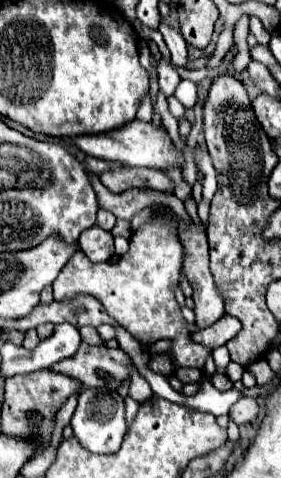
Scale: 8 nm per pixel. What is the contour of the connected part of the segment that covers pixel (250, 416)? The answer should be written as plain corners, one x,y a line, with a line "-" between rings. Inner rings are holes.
239,398
231,410
229,410
229,416
239,424
251,424
257,420
257,414
259,414
259,404
257,404
257,398

